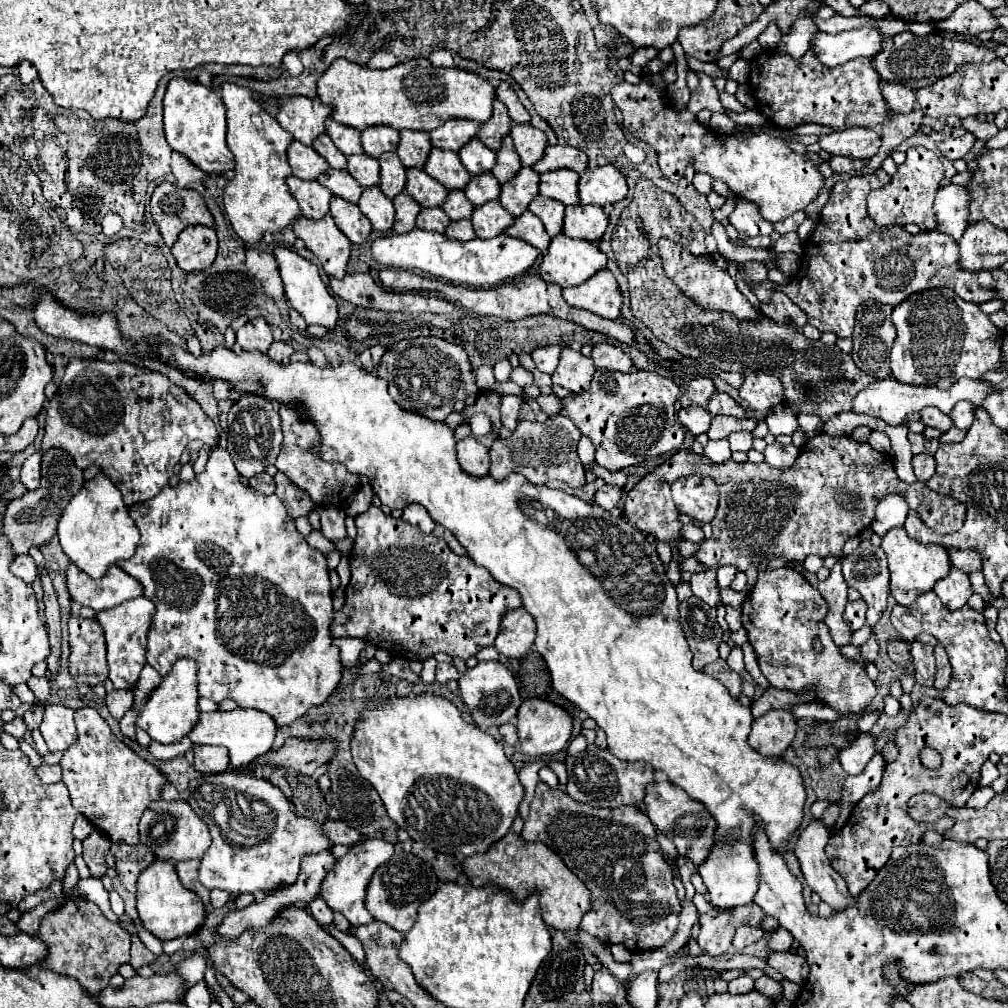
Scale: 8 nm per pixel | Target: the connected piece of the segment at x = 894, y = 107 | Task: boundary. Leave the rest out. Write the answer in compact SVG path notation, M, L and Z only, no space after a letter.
M884 83L882 85L882 95L884 101L888 103L890 111L894 113L910 113L914 107L914 91L904 87L904 85L896 85L896 83Z

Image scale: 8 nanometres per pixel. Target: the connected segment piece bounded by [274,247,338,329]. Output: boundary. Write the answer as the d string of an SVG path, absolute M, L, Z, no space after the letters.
M276 247L274 249L274 257L280 265L280 275L286 287L286 299L288 303L304 317L304 321L308 325L322 325L326 329L334 329L336 321L338 321L338 311L336 311L336 299L328 293L326 285L322 283L318 269L312 261L300 257L298 253L284 249L284 247Z

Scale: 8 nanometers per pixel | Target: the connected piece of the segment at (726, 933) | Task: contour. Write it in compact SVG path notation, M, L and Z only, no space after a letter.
M756 903L734 909L720 909L716 905L712 907L714 907L714 915L706 915L706 913L698 915L698 923L700 923L698 943L710 957L720 957L732 947L734 933L740 925L752 925L762 929L762 919L766 913Z

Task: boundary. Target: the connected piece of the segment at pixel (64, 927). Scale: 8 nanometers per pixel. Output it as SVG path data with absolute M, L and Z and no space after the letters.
M82 897L68 899L58 909L46 913L38 937L48 945L50 953L44 963L32 967L30 971L52 967L52 971L60 975L78 979L92 995L98 995L104 987L108 987L110 977L118 971L118 965L130 961L130 935L118 923L108 921L96 903Z

